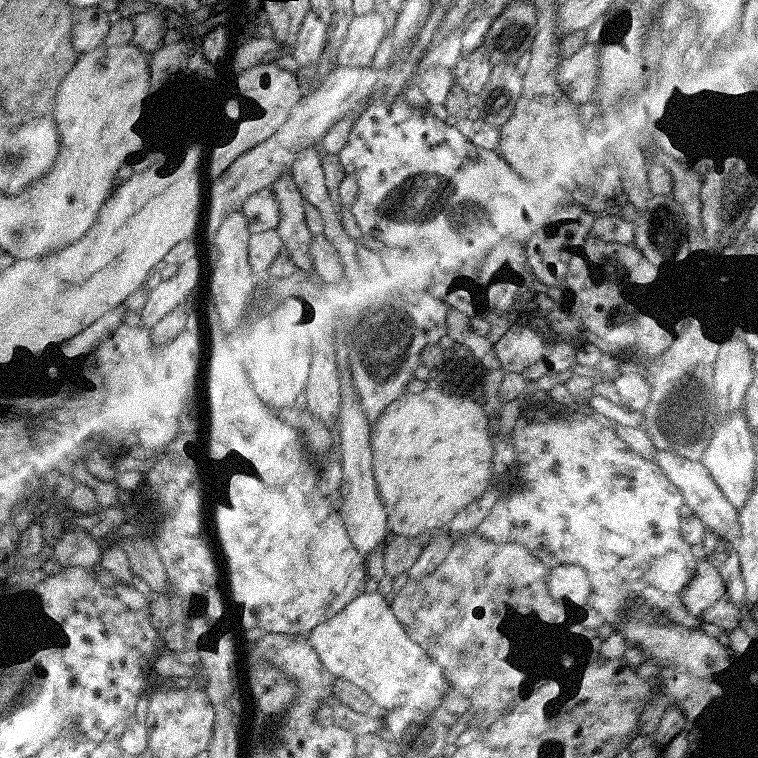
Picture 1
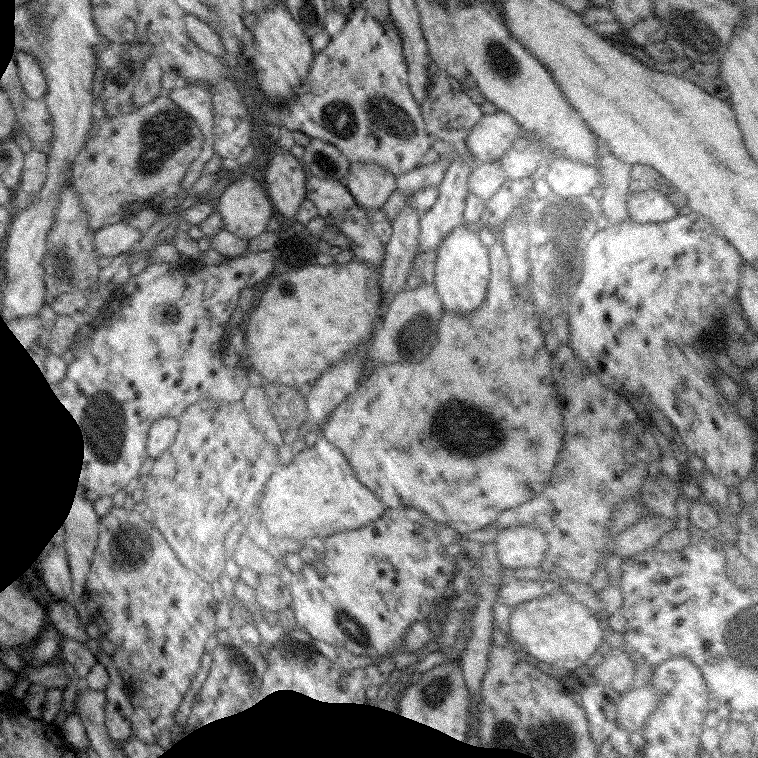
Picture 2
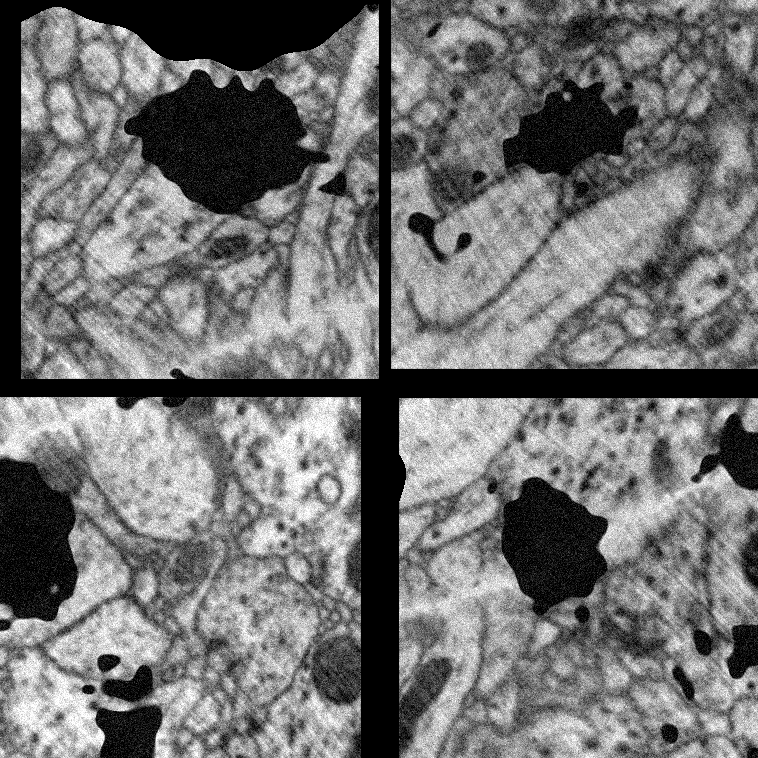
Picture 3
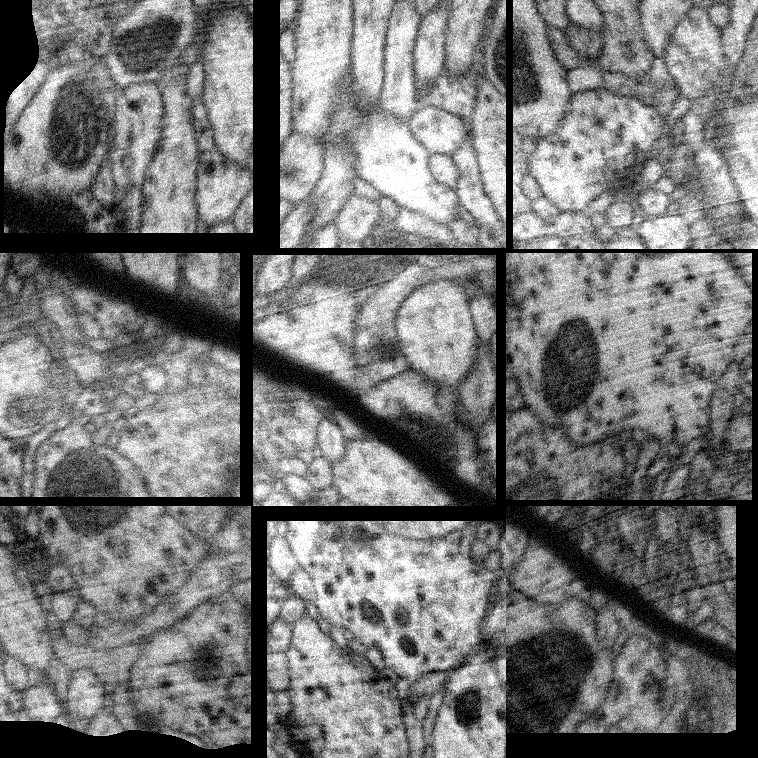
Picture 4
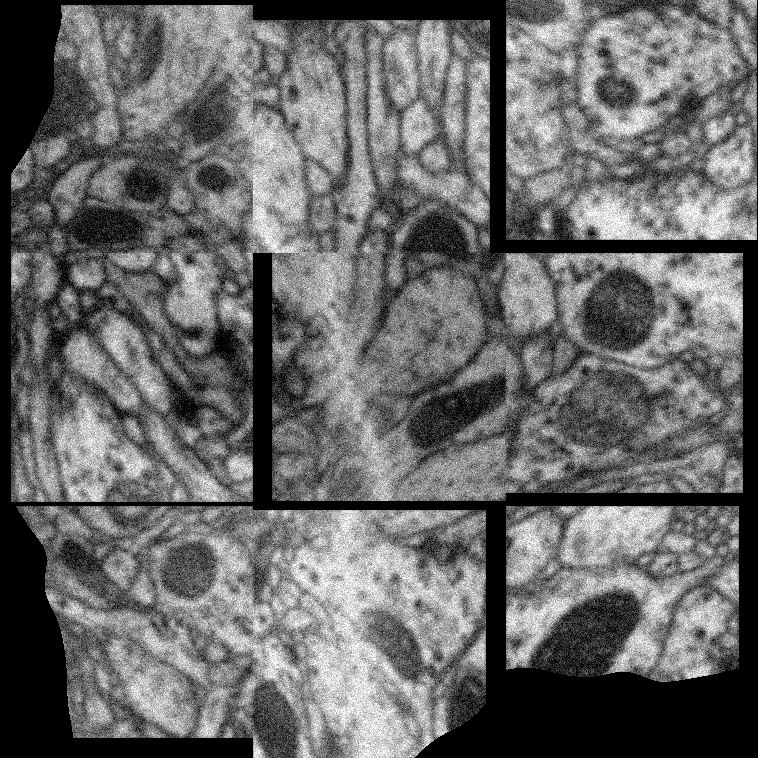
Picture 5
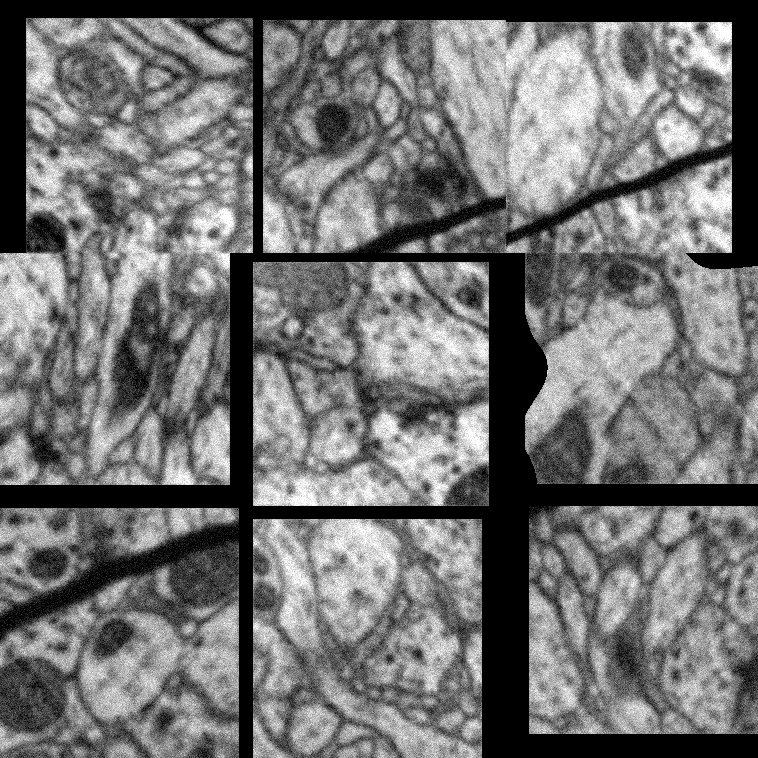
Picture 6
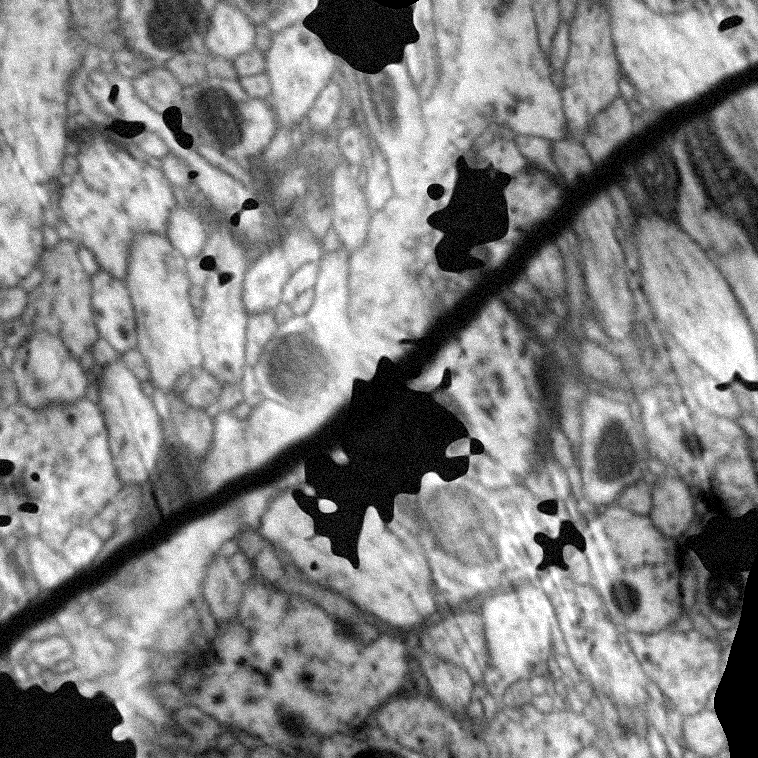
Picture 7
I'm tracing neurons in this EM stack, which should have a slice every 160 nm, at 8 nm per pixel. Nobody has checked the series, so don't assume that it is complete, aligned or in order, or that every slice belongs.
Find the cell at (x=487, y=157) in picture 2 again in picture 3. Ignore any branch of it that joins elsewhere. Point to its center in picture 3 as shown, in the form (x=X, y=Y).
(x=47, y=236)

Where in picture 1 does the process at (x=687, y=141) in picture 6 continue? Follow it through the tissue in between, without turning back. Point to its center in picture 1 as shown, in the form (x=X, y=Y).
(x=165, y=296)

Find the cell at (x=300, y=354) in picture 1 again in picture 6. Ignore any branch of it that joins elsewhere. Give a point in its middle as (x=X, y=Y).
(x=133, y=652)

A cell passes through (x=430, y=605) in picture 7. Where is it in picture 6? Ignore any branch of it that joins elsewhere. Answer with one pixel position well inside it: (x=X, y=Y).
(x=410, y=337)

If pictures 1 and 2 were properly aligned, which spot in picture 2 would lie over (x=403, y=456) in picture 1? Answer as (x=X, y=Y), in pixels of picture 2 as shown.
(x=329, y=319)

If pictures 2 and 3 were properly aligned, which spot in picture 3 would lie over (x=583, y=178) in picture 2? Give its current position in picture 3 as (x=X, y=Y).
(x=696, y=297)

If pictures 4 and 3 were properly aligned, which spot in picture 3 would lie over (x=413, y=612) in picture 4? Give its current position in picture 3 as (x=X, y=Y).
(x=85, y=751)

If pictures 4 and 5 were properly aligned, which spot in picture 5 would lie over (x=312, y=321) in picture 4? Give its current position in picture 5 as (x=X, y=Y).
(x=432, y=283)

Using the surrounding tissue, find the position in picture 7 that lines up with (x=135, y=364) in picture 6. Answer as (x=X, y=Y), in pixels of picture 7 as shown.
(x=397, y=143)

